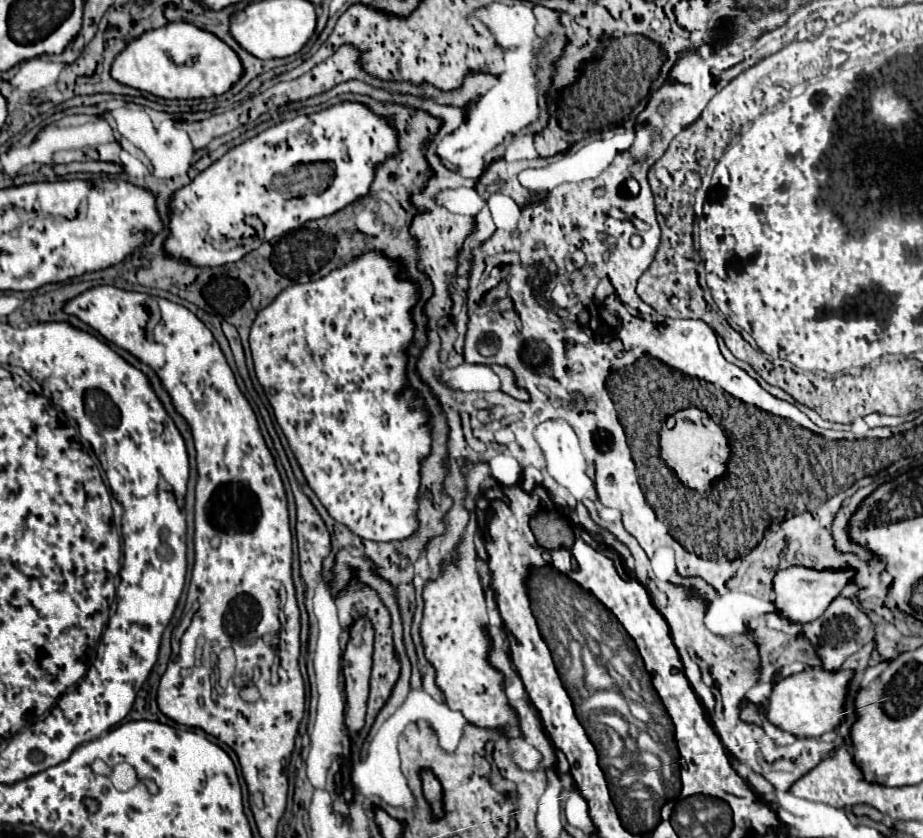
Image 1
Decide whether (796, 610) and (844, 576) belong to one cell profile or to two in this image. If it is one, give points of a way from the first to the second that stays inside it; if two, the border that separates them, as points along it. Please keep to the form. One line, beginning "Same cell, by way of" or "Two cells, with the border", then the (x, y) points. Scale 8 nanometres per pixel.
Same cell, by way of (814, 586)

